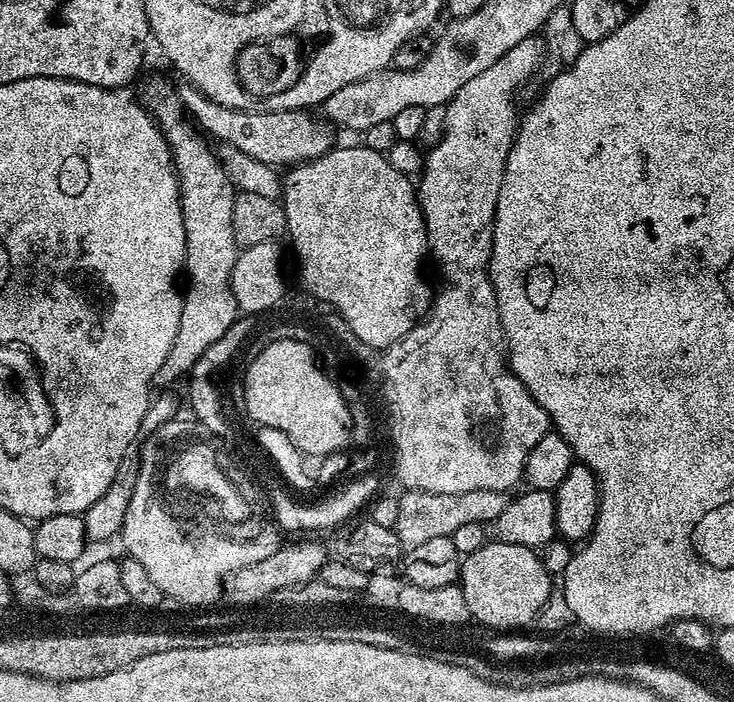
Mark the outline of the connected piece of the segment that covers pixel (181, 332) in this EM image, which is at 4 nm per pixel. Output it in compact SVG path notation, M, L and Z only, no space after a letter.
M146 76L139 81L138 99L160 127L160 133L166 138L168 149L172 152L176 183L180 185L180 213L186 230L183 271L186 280L187 276L189 280L188 288L186 284L182 292L182 319L178 321L174 346L170 346L162 366L158 366L155 387L164 390L172 386L168 384L176 384L180 379L183 381L198 358L238 319L236 299L232 293L232 271L238 255L232 225L237 191L213 145L195 123L186 118L184 104L174 84L172 88L171 82L164 76Z

